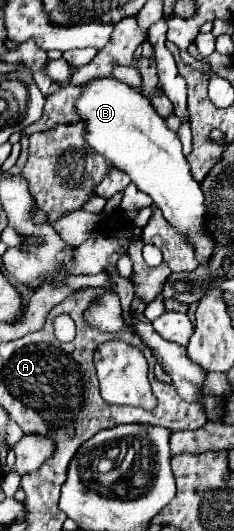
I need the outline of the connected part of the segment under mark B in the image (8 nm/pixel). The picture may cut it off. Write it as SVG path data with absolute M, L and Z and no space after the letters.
M114 76L104 78L92 78L80 92L76 100L76 114L86 126L86 142L106 158L108 164L114 168L126 172L130 180L136 184L138 190L148 194L154 200L154 206L162 210L164 218L186 238L188 244L196 250L200 256L200 264L208 264L214 254L214 238L210 232L206 232L206 206L204 206L204 192L200 190L200 184L190 176L190 164L182 154L182 144L178 140L178 134L172 132L166 126L166 120L160 118L160 114L154 110L152 100L146 98L142 92L134 90L126 82L116 80Z

